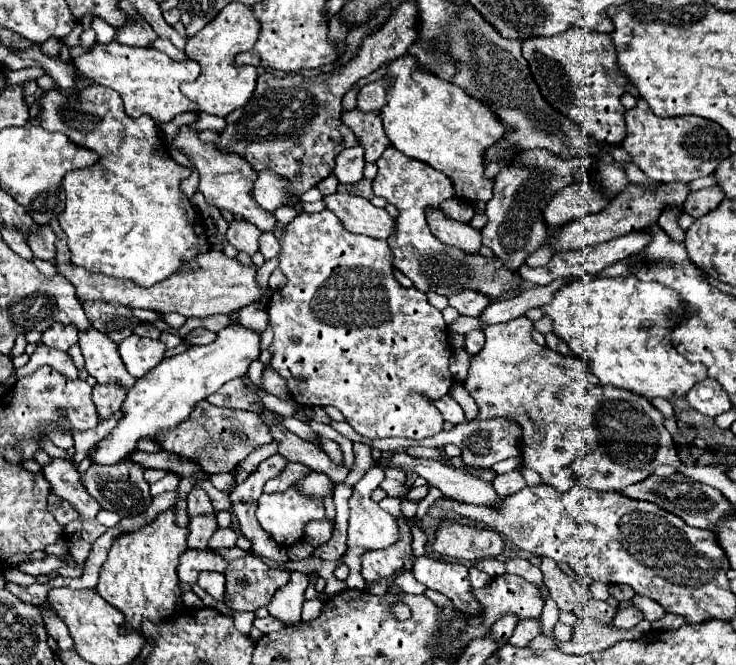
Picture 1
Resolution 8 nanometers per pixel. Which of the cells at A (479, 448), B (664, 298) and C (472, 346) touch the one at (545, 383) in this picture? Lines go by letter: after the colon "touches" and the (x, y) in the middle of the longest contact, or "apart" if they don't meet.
A: touches (510, 419)
B: touches (608, 383)
C: touches (483, 344)

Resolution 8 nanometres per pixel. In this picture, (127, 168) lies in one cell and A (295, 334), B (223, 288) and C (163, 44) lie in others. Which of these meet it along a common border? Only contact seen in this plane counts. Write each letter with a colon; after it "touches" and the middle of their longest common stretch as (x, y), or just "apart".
A: apart
B: touches (123, 279)
C: apart

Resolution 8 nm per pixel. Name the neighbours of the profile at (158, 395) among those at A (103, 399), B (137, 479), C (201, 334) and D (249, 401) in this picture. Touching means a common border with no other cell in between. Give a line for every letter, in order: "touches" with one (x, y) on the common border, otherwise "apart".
A: touches (124, 400)
B: touches (110, 464)
C: touches (205, 344)
D: touches (222, 385)

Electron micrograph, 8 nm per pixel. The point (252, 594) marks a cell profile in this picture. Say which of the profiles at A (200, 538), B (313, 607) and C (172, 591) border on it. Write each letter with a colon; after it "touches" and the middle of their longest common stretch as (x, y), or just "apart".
A: apart
B: apart
C: apart

